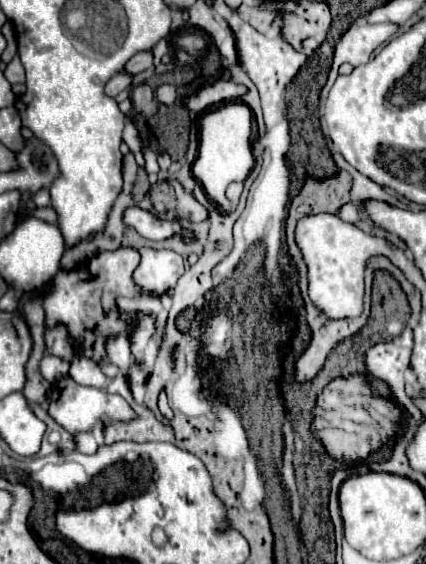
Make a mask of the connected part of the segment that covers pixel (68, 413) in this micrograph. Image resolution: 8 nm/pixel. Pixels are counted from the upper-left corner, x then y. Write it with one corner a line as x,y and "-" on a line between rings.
63,377
61,381
57,381
53,385
47,413
69,433
87,433
87,431
93,431
97,425
103,425
105,421
127,423
137,417
135,411
131,409
131,405
121,395
111,395
103,389
83,387
83,385
75,383
71,377

